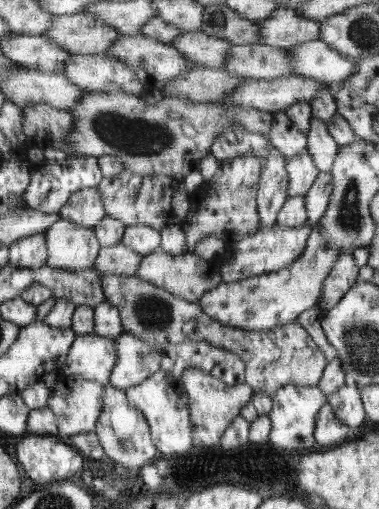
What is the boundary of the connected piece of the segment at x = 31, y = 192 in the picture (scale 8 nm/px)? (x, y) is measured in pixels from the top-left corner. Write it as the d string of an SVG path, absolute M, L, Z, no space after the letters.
M69 155L59 164L58 162L42 162L33 169L32 177L22 194L27 209L40 211L42 214L57 214L60 216L60 209L67 203L68 198L83 188L97 187L102 179L98 160L94 156Z

